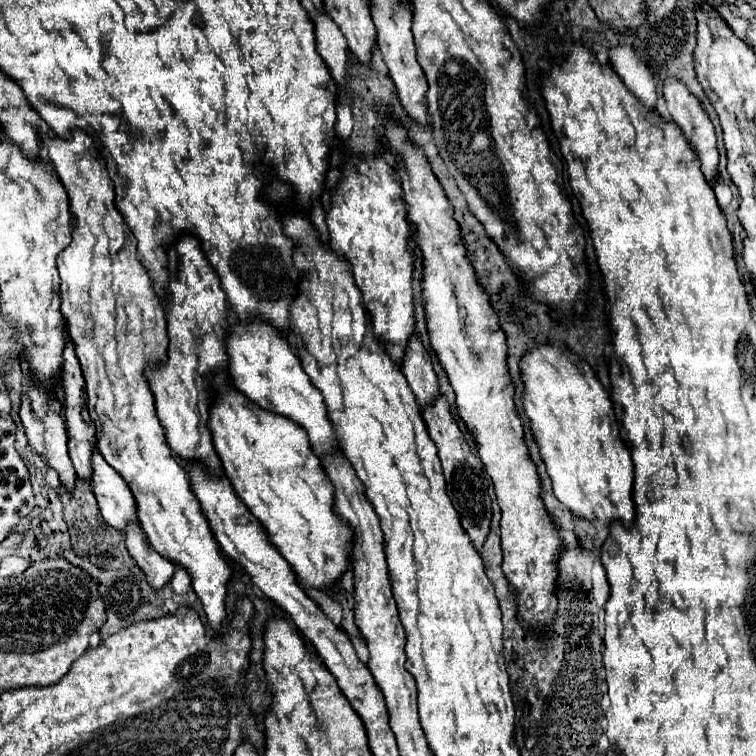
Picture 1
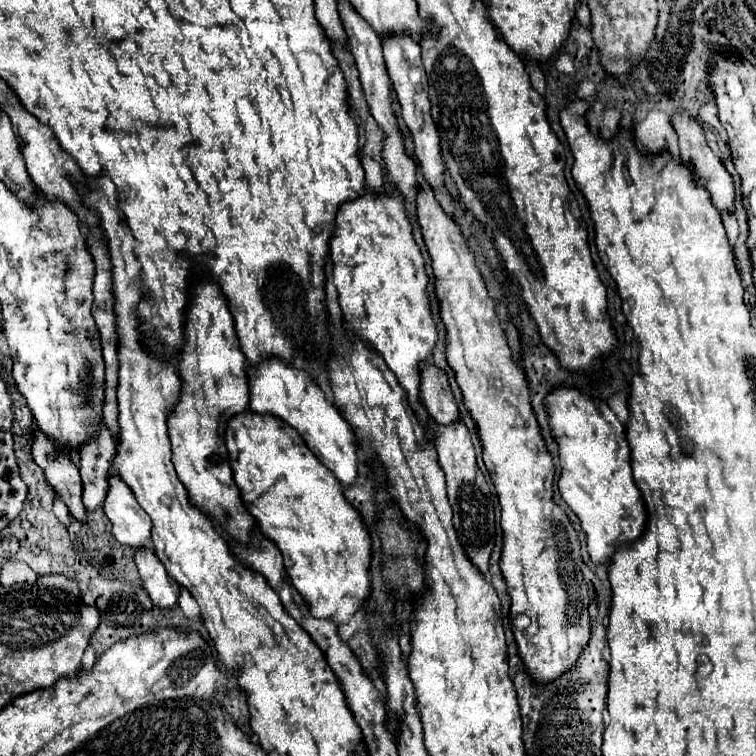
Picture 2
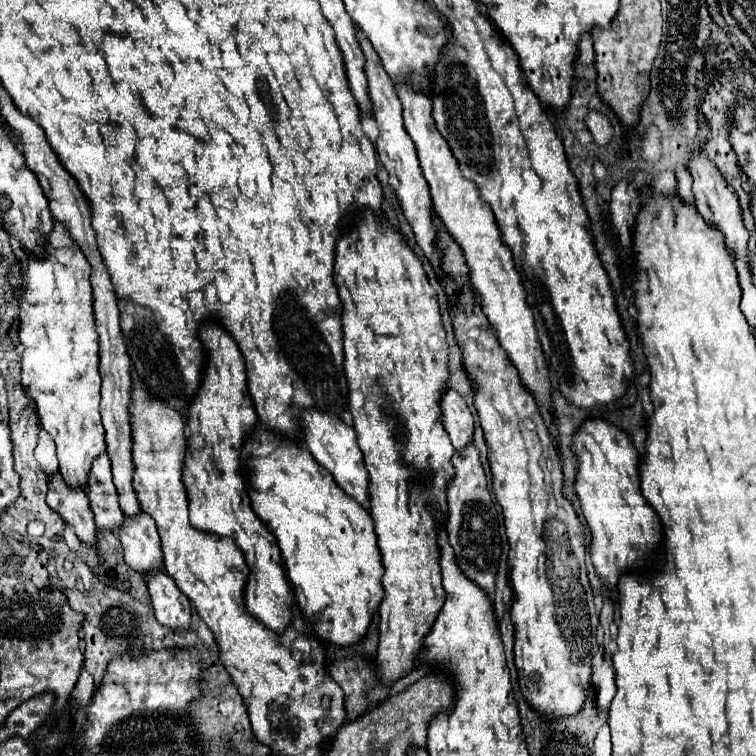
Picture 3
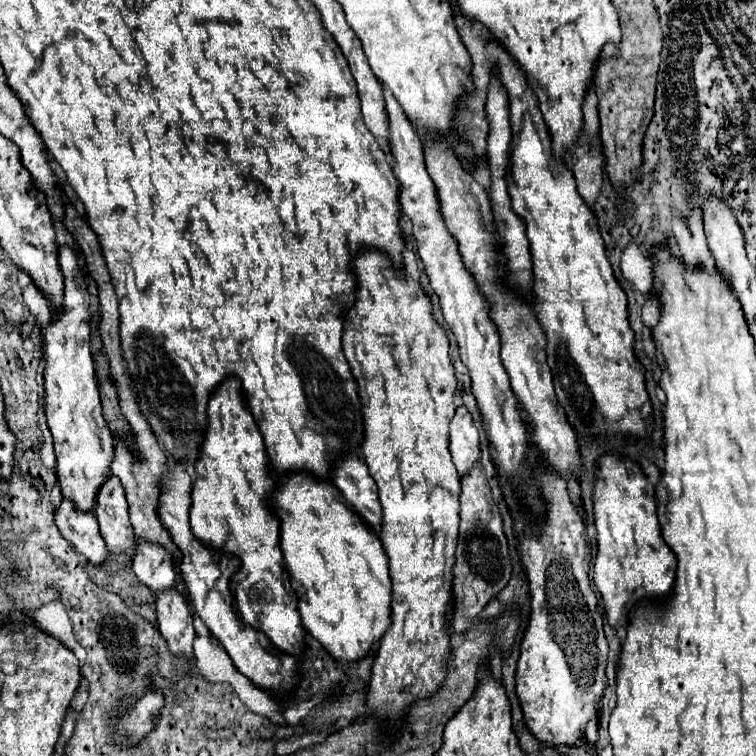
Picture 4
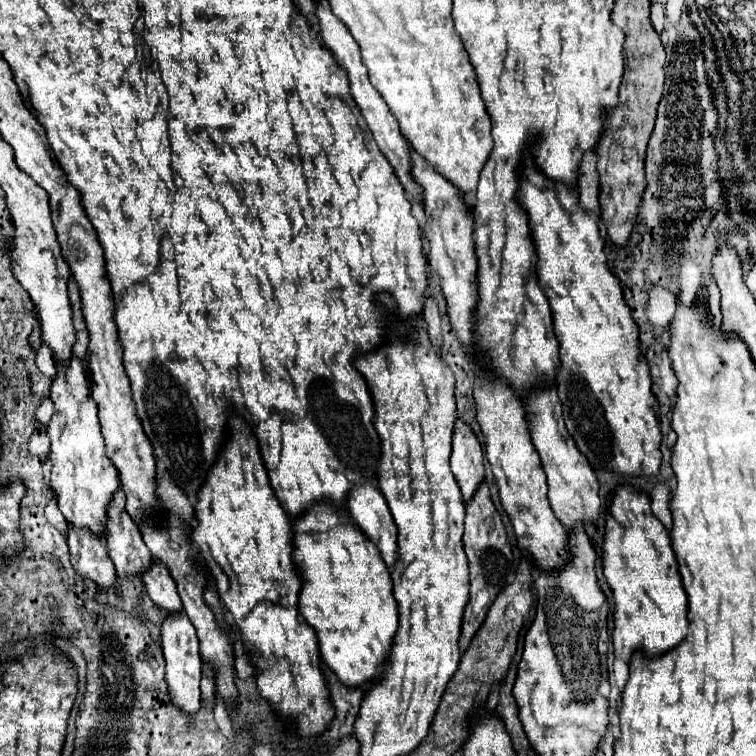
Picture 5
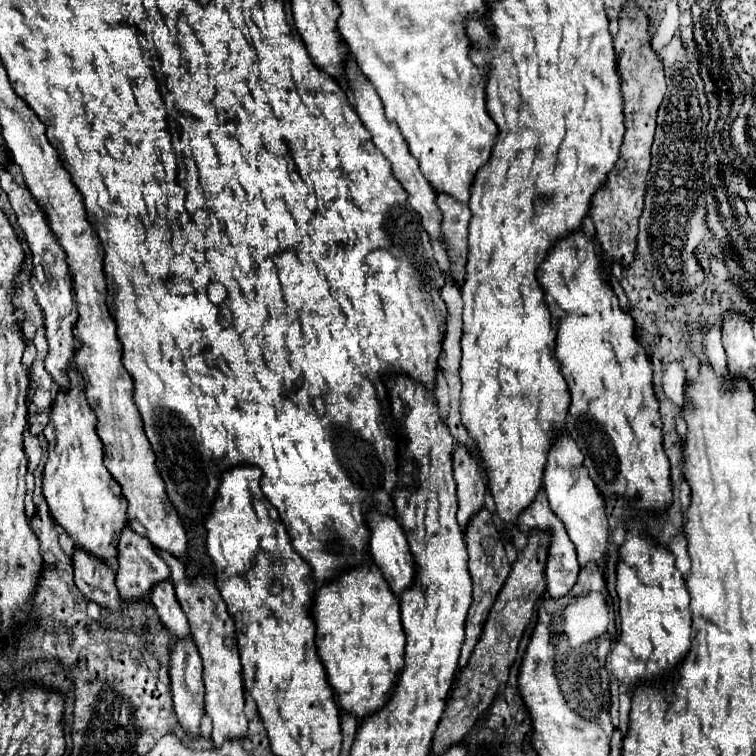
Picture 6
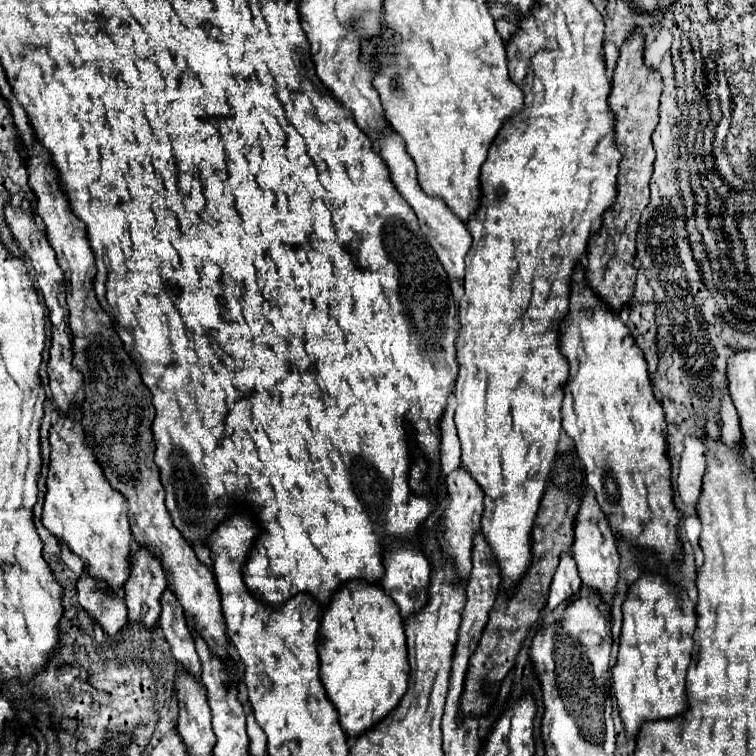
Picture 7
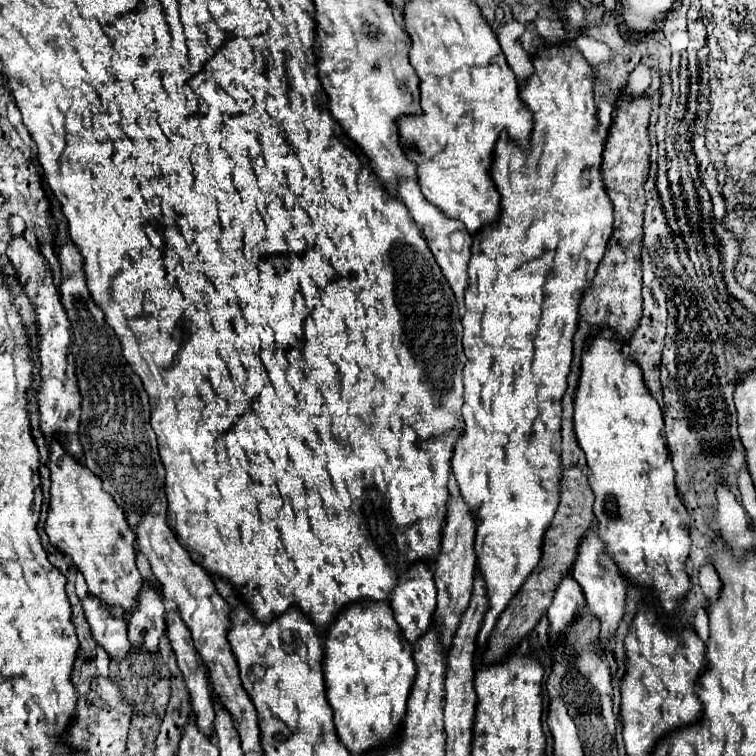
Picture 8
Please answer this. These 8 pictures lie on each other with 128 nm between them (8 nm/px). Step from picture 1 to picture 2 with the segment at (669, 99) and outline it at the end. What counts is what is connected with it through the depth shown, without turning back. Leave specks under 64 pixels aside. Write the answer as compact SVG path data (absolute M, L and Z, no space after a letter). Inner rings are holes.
M676 112L676 116L672 116L672 126L674 126L674 130L678 134L678 140L680 140L680 156L682 156L682 162L692 168L696 184L704 186L712 194L712 202L714 202L714 206L720 212L726 212L726 210L732 212L734 210L734 184L732 184L732 178L726 172L726 168L720 162L720 158L708 146L702 126L692 116L688 116L688 112Z

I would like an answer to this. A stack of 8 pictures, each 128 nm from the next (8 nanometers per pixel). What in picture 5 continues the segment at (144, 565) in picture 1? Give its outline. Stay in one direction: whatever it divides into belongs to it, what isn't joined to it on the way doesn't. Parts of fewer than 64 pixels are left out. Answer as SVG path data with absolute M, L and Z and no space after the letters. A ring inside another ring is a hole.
M180 610L176 614L168 614L166 620L162 622L162 650L166 658L166 682L172 692L172 700L178 708L182 708L188 714L194 714L200 708L200 668L202 668L202 658L200 658L200 648L198 648L198 636L196 628L188 620L186 612Z

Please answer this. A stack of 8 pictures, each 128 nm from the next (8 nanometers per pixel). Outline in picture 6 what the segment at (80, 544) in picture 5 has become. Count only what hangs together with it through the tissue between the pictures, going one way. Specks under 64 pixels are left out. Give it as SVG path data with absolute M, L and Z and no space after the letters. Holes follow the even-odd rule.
M74 548L72 564L74 582L88 600L98 602L100 606L118 608L120 594L114 582L116 574L104 560L96 560L90 552L84 552L84 548Z

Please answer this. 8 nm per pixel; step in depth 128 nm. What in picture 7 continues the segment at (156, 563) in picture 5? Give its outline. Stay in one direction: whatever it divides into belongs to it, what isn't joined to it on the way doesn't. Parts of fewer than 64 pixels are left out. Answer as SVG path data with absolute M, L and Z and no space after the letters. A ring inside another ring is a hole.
M170 588L164 590L164 596L160 598L160 606L162 606L162 612L160 612L158 624L172 648L174 658L178 662L182 662L184 668L192 676L200 678L200 658L194 648L194 638L186 624L184 610L180 608L180 602L176 600L176 596Z

